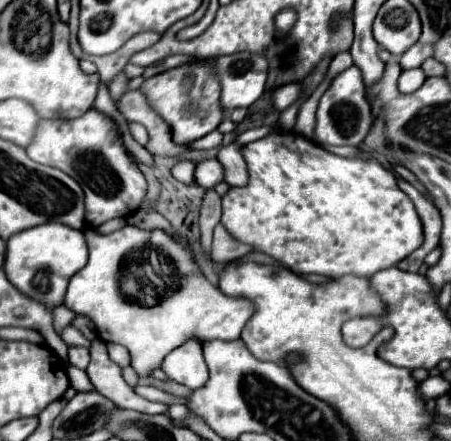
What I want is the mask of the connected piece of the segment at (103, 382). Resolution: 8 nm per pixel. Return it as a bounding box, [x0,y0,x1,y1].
[86,341,168,415]

